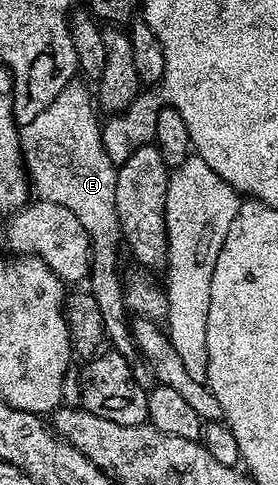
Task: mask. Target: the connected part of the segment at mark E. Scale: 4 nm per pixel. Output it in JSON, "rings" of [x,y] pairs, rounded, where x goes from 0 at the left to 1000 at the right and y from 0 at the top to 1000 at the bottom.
{"rings":[[[266,161],[212,196],[198,210],[126,243],[126,252],[86,258],[76,274],[76,315],[90,320],[90,351],[104,359],[112,388],[144,410],[169,416],[212,416],[241,425],[270,449],[313,474],[327,505],[327,551],[313,571],[342,623],[356,623],[356,647],[371,647],[371,672],[403,724],[432,730],[471,755],[486,788],[536,804],[565,792],[550,759],[493,720],[478,703],[478,678],[468,662],[450,662],[457,637],[442,600],[442,569],[421,563],[421,501],[442,489],[428,449],[414,433],[414,367],[421,340],[406,338],[363,289],[367,258],[349,252],[353,225],[338,200]]]}

